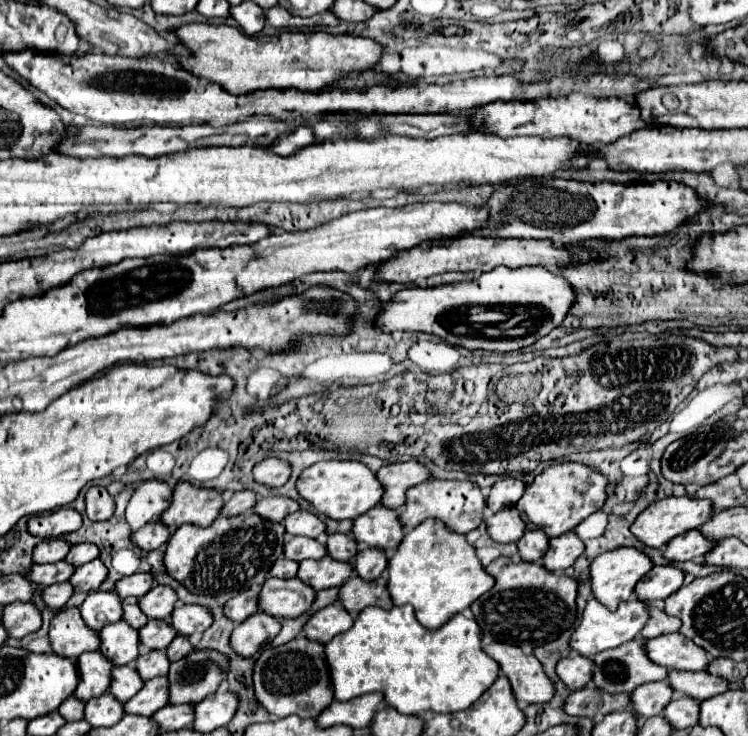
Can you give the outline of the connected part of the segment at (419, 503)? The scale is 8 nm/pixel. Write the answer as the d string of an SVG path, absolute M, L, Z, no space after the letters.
M424 481L420 485L414 485L406 493L406 509L400 515L400 523L406 529L412 529L420 525L424 519L432 517L442 521L450 531L456 531L460 535L466 535L468 531L476 529L482 523L484 515L484 495L480 487L472 481Z

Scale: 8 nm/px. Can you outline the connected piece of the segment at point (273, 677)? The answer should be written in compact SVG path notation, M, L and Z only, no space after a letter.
M296 637L286 645L264 649L254 665L254 693L260 705L276 717L298 715L302 719L316 719L334 699L324 645Z

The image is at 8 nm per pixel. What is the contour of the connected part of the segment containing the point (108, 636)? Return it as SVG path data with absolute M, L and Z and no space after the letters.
M116 621L98 631L100 653L112 665L132 665L138 657L138 631L132 629L126 621Z

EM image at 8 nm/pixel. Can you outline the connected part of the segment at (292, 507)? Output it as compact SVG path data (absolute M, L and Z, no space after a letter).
M274 495L274 497L264 497L260 501L256 501L254 505L254 513L268 519L268 521L274 521L274 523L280 523L288 513L296 513L300 507L296 501L288 499L288 497L282 497L282 495Z

